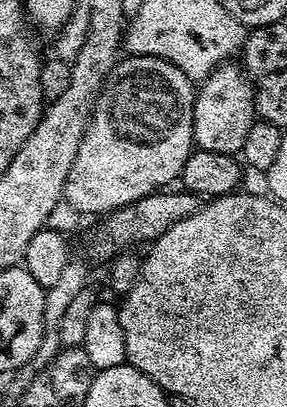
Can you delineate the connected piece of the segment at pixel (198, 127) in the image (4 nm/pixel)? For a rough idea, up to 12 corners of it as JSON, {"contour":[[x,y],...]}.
{"contour":[[236,62],[199,85],[195,147],[243,153],[256,119],[254,85]]}

